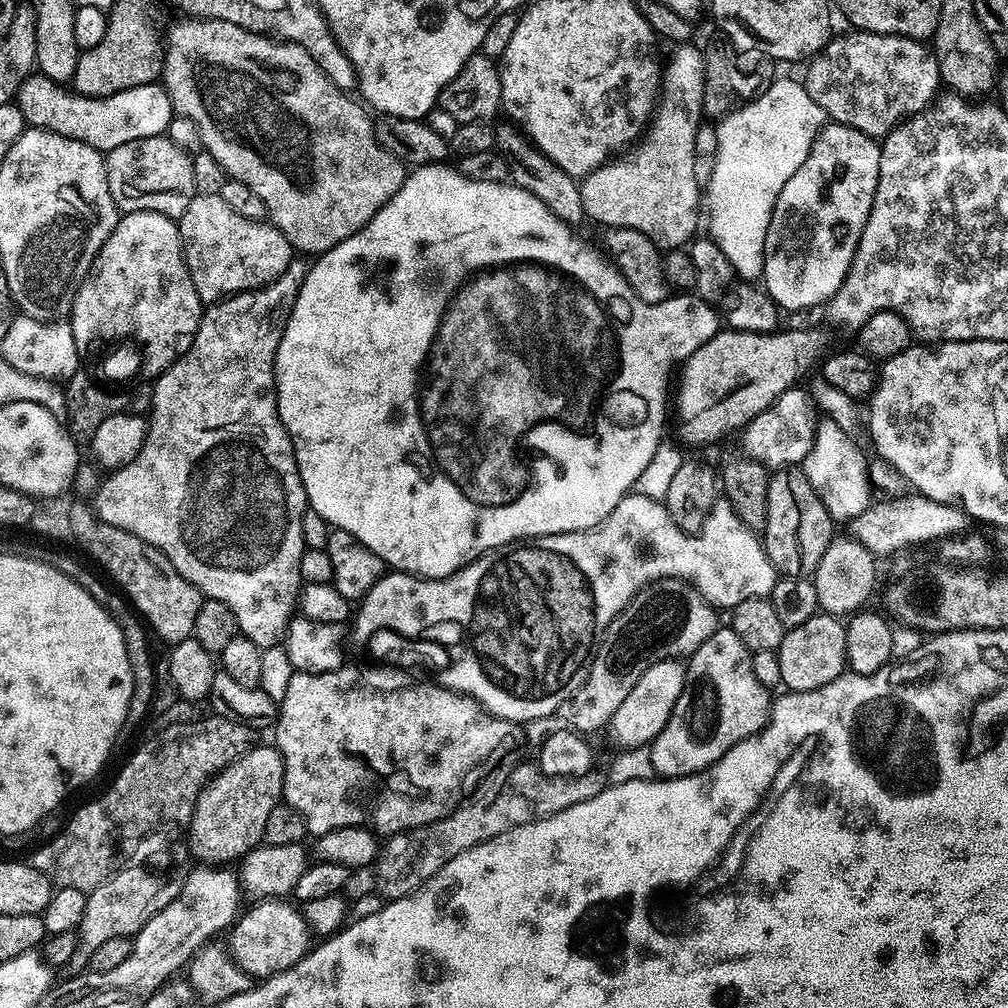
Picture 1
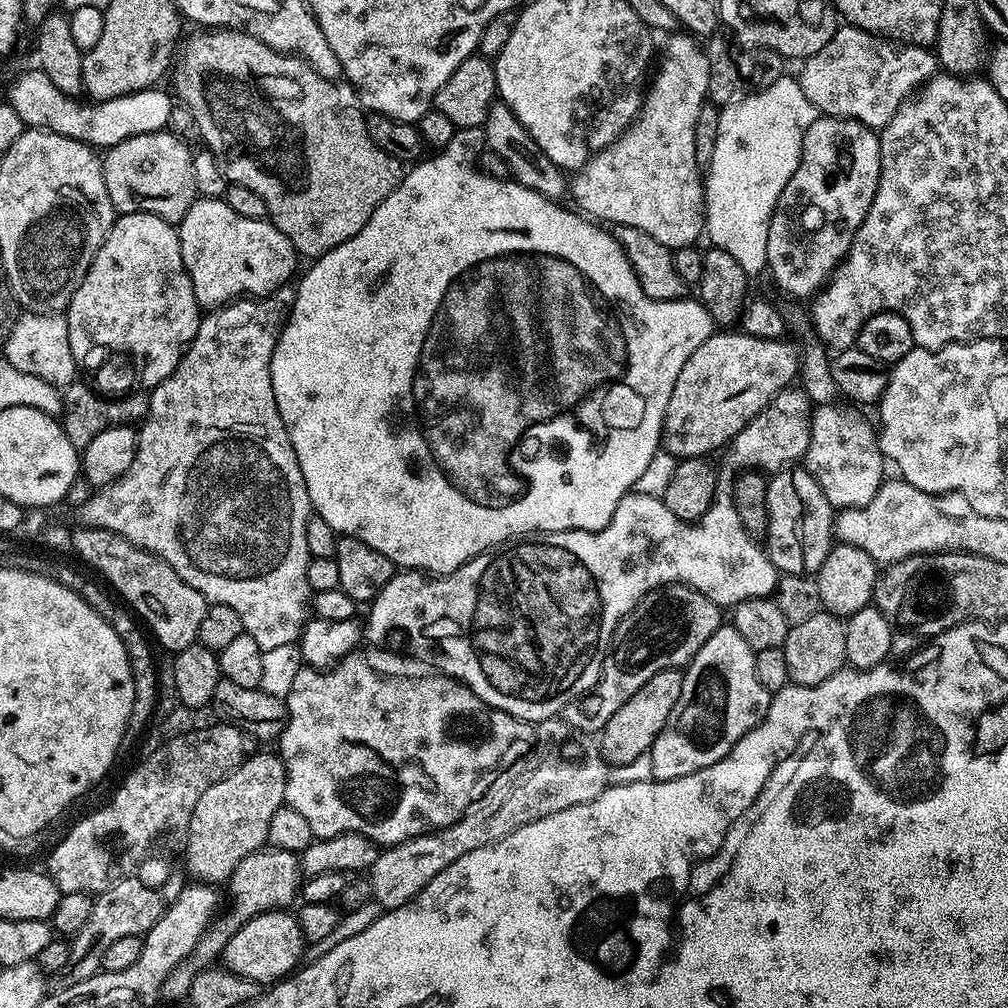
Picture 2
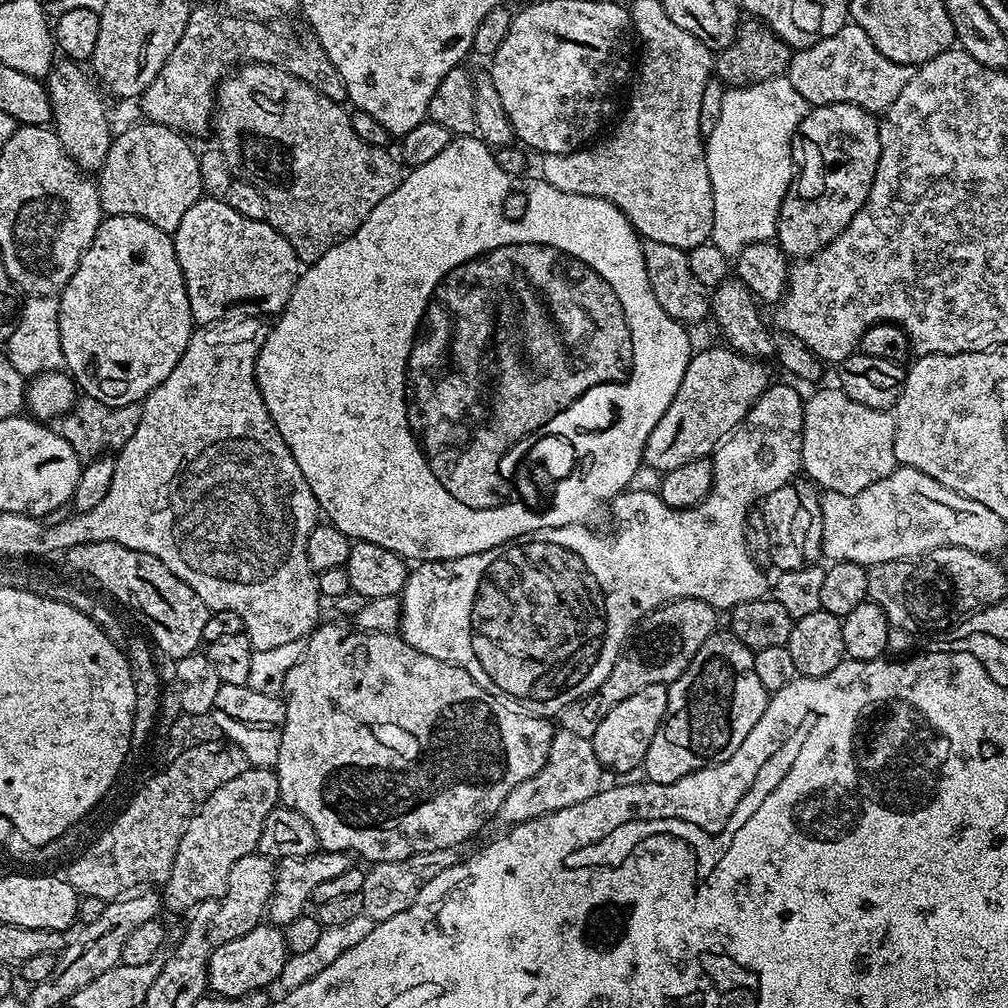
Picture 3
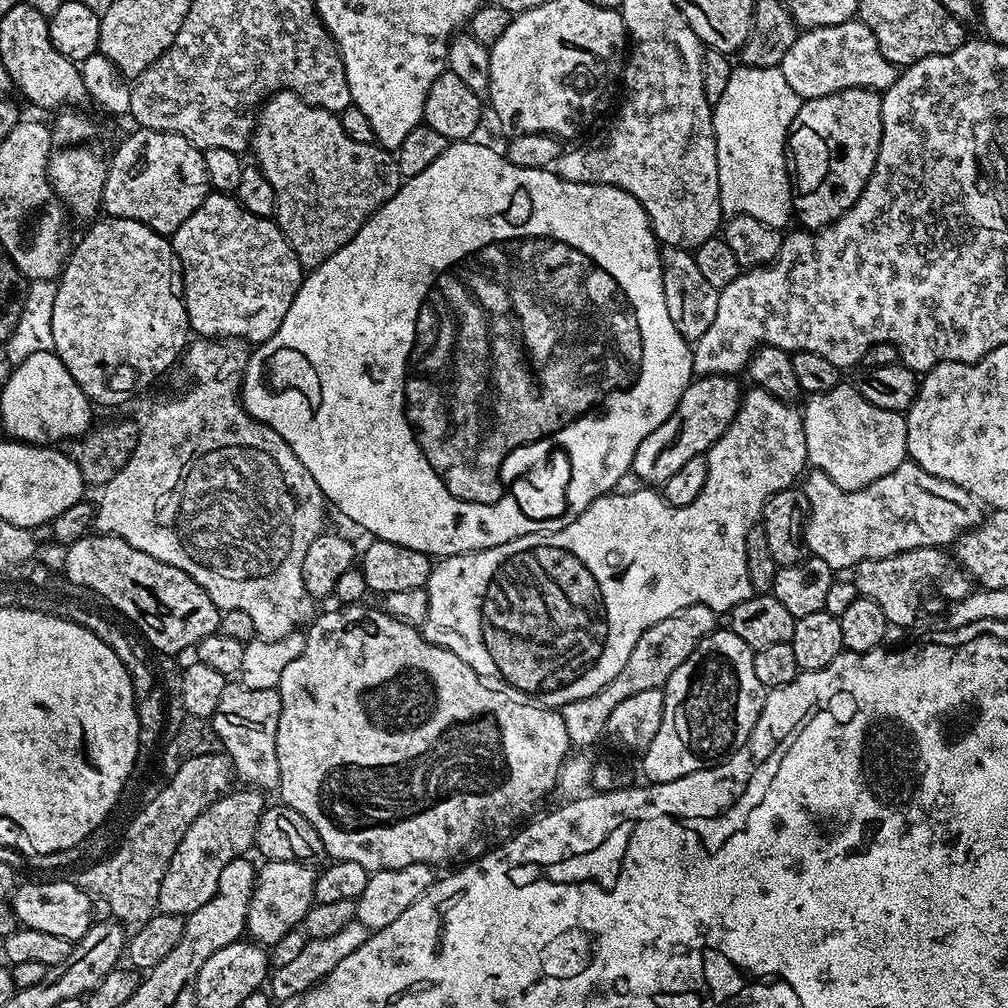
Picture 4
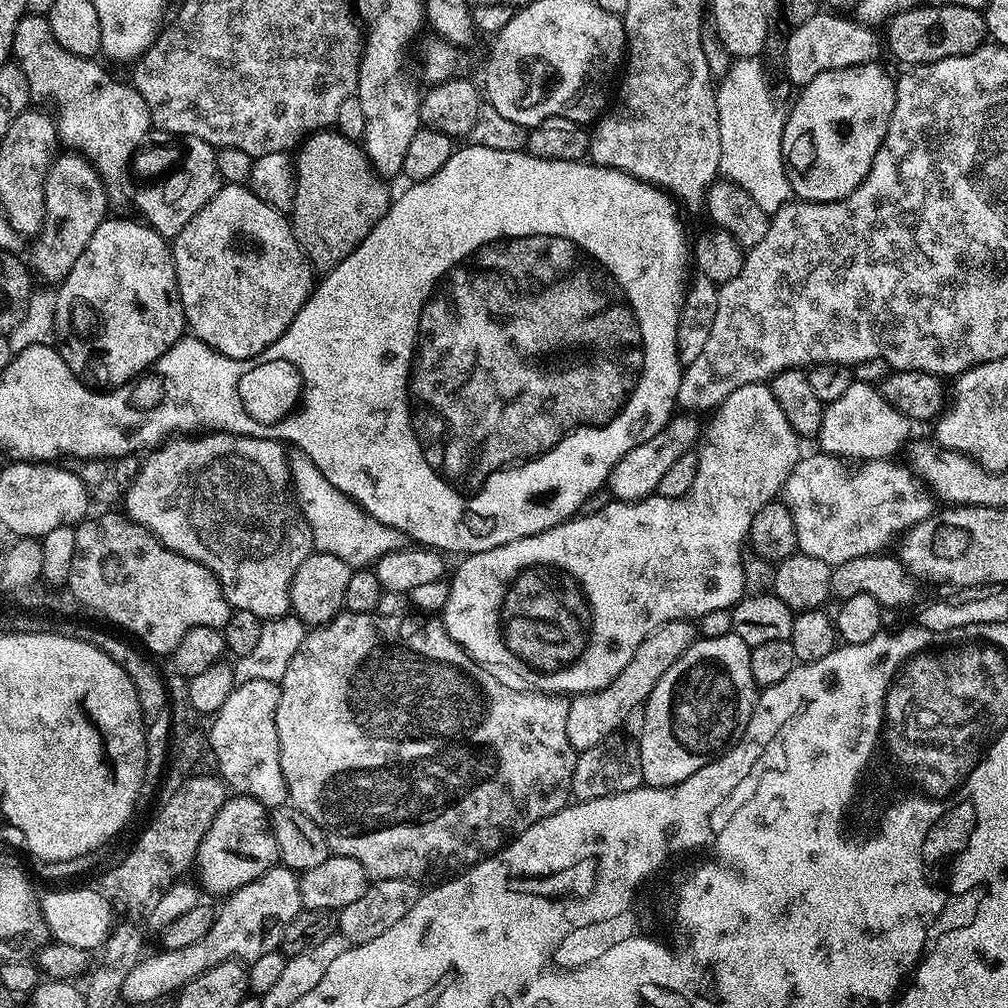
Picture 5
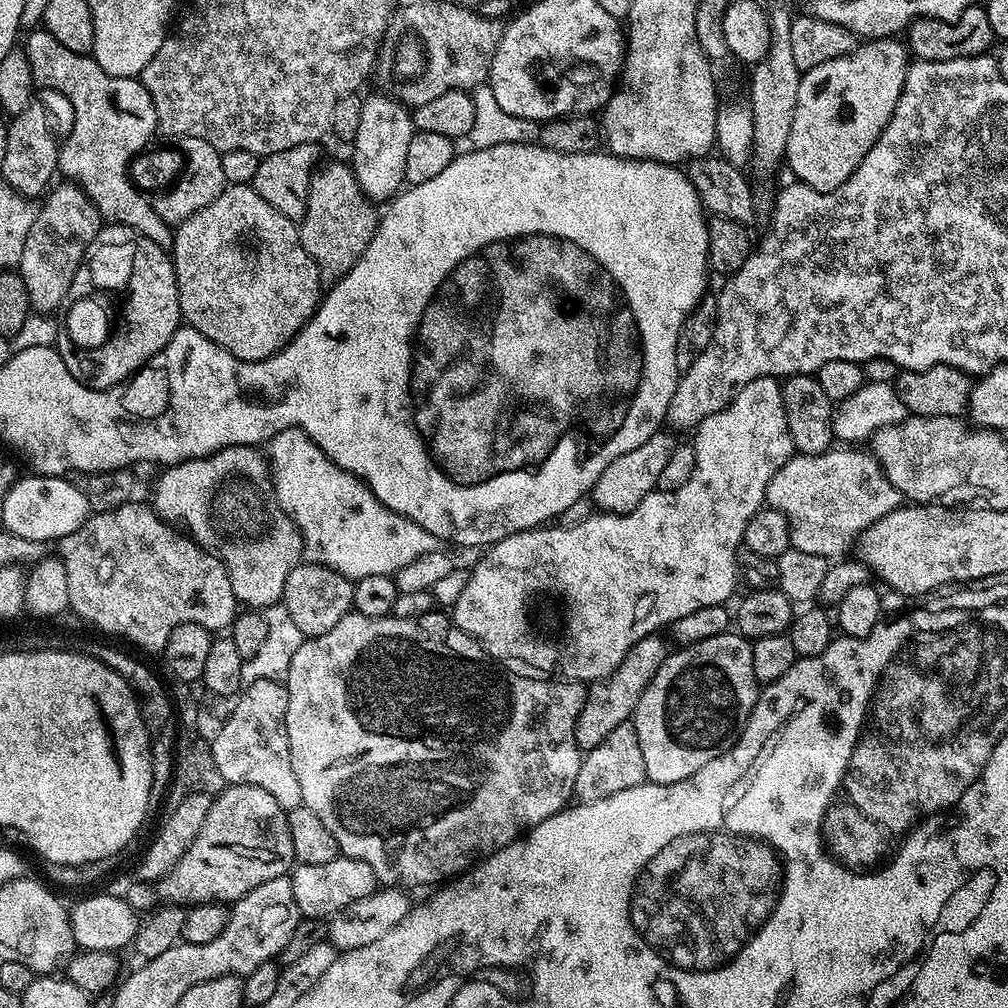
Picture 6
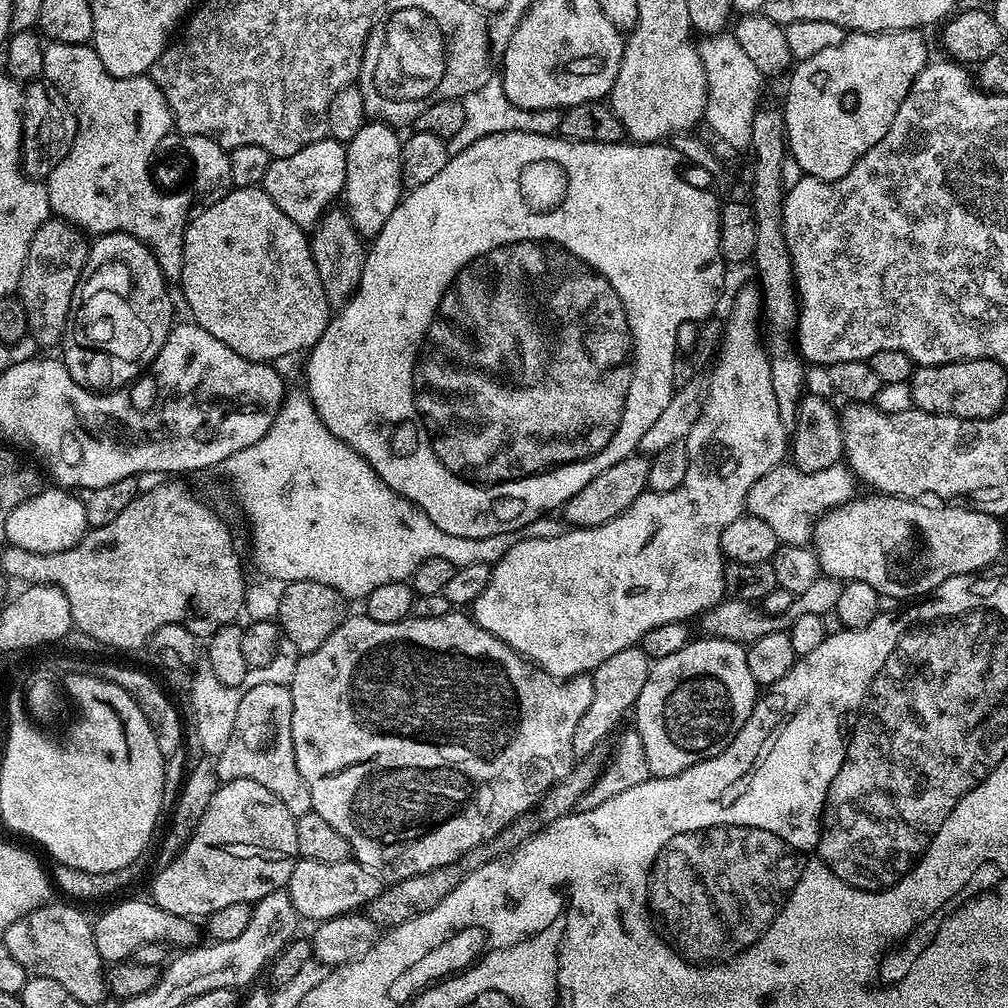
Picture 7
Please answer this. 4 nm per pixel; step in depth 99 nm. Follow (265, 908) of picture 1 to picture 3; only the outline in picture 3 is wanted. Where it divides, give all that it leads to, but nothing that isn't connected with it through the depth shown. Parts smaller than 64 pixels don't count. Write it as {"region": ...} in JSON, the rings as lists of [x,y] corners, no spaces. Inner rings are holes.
{"region":[[[261,922],[254,930],[242,934],[242,938],[234,938],[210,954],[208,988],[217,996],[237,996],[250,994],[250,990],[267,989],[268,984],[275,985],[279,981],[289,955],[283,931],[271,922]]]}

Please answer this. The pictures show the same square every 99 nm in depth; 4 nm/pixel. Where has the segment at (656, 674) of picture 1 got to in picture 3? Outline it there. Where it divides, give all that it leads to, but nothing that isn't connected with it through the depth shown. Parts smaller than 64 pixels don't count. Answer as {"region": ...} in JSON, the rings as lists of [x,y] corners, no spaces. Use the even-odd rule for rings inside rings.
{"region":[[[655,684],[637,690],[618,702],[616,706],[599,723],[591,738],[594,754],[598,754],[601,769],[608,768],[612,774],[622,773],[641,767],[646,758],[646,750],[650,750],[650,742],[654,742],[654,734],[658,734],[660,724],[666,714],[668,705],[668,685]]]}

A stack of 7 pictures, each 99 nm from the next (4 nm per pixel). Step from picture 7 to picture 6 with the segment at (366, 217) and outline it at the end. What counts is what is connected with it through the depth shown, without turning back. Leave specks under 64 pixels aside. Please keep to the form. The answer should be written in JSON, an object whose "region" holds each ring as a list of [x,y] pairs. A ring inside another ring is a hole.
{"region":[[[391,95],[364,96],[362,122],[358,126],[356,139],[351,141],[353,148],[350,163],[352,172],[358,178],[358,186],[373,202],[388,202],[405,187],[406,154],[410,150],[413,134],[412,113],[399,100]]]}

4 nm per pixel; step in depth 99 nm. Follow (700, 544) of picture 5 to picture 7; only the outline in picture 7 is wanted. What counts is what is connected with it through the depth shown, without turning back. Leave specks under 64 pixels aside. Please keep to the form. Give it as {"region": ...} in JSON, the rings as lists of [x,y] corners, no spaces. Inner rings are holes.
{"region":[[[744,288],[732,300],[732,309],[728,312],[728,321],[722,324],[722,339],[718,344],[718,355],[715,357],[716,365],[712,368],[712,377],[706,384],[706,395],[704,397],[704,408],[700,412],[698,422],[694,422],[694,430],[690,430],[687,438],[688,453],[690,454],[690,466],[686,469],[686,482],[678,486],[678,490],[669,492],[649,492],[645,490],[629,508],[618,518],[606,522],[602,526],[593,528],[572,528],[569,531],[558,534],[558,538],[520,538],[506,550],[506,554],[495,564],[491,565],[492,577],[486,582],[486,588],[478,598],[470,605],[470,615],[482,630],[490,630],[494,638],[506,642],[519,656],[525,660],[531,660],[536,667],[550,673],[551,676],[582,676],[595,672],[597,666],[606,662],[610,654],[618,654],[618,650],[639,645],[640,639],[647,632],[660,628],[663,624],[676,624],[679,620],[688,620],[699,617],[701,614],[713,608],[715,604],[725,599],[724,570],[726,561],[720,543],[722,532],[734,518],[745,515],[750,486],[766,474],[766,470],[774,470],[774,466],[785,463],[790,452],[790,432],[784,428],[779,420],[777,399],[774,394],[773,379],[771,378],[771,362],[769,353],[764,353],[760,345],[760,322],[762,324],[762,297],[761,289]]]}

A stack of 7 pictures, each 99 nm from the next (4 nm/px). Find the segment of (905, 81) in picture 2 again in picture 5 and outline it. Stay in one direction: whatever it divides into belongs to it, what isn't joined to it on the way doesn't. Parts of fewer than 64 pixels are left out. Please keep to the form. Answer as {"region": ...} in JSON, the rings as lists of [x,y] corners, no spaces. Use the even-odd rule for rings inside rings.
{"region":[[[832,10],[817,11],[815,16],[806,18],[806,22],[795,25],[788,36],[788,45],[784,48],[784,72],[795,86],[808,84],[818,74],[826,70],[842,70],[852,66],[871,64],[882,50],[882,44],[876,41],[871,27],[861,24],[859,19],[847,20],[847,15]]]}

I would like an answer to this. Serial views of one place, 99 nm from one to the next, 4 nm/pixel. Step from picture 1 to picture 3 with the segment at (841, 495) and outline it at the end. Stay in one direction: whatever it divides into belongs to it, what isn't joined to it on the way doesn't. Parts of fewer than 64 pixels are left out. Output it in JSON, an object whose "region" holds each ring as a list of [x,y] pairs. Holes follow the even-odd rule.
{"region":[[[839,387],[820,388],[804,402],[804,429],[802,430],[802,472],[817,489],[824,492],[837,492],[853,496],[866,486],[874,486],[886,474],[897,468],[894,454],[894,430],[896,418],[891,411],[882,408],[862,406],[862,402],[854,402]]]}

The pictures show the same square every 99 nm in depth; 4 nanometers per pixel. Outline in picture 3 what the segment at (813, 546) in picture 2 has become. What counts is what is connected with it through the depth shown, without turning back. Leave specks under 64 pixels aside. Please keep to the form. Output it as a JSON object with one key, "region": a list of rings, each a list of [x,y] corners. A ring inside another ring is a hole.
{"region":[[[797,478],[786,486],[778,486],[774,494],[762,501],[766,530],[770,534],[770,558],[773,569],[798,570],[809,563],[808,556],[817,555],[822,538],[821,493],[807,479]]]}

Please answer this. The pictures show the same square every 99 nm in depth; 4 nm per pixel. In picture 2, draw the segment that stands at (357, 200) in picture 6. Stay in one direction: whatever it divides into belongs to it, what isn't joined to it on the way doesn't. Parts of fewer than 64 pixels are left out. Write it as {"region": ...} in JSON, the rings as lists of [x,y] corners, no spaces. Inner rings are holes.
{"region":[[[208,30],[205,33],[205,36],[194,37],[185,48],[184,57],[181,58],[180,66],[176,70],[176,88],[180,91],[185,106],[192,111],[192,120],[196,123],[201,138],[208,143],[205,144],[207,151],[215,154],[222,174],[228,179],[229,184],[246,186],[249,190],[254,190],[254,194],[258,194],[262,202],[266,202],[267,219],[271,220],[278,230],[282,230],[286,238],[290,238],[301,257],[324,256],[330,250],[342,246],[342,242],[354,238],[354,234],[358,234],[358,230],[362,230],[362,226],[370,222],[374,210],[378,210],[384,199],[400,185],[402,175],[401,161],[386,154],[386,150],[374,146],[374,142],[368,137],[366,112],[361,107],[360,99],[356,97],[355,88],[347,82],[322,78],[322,74],[314,71],[307,60],[274,50],[243,30]]]}

